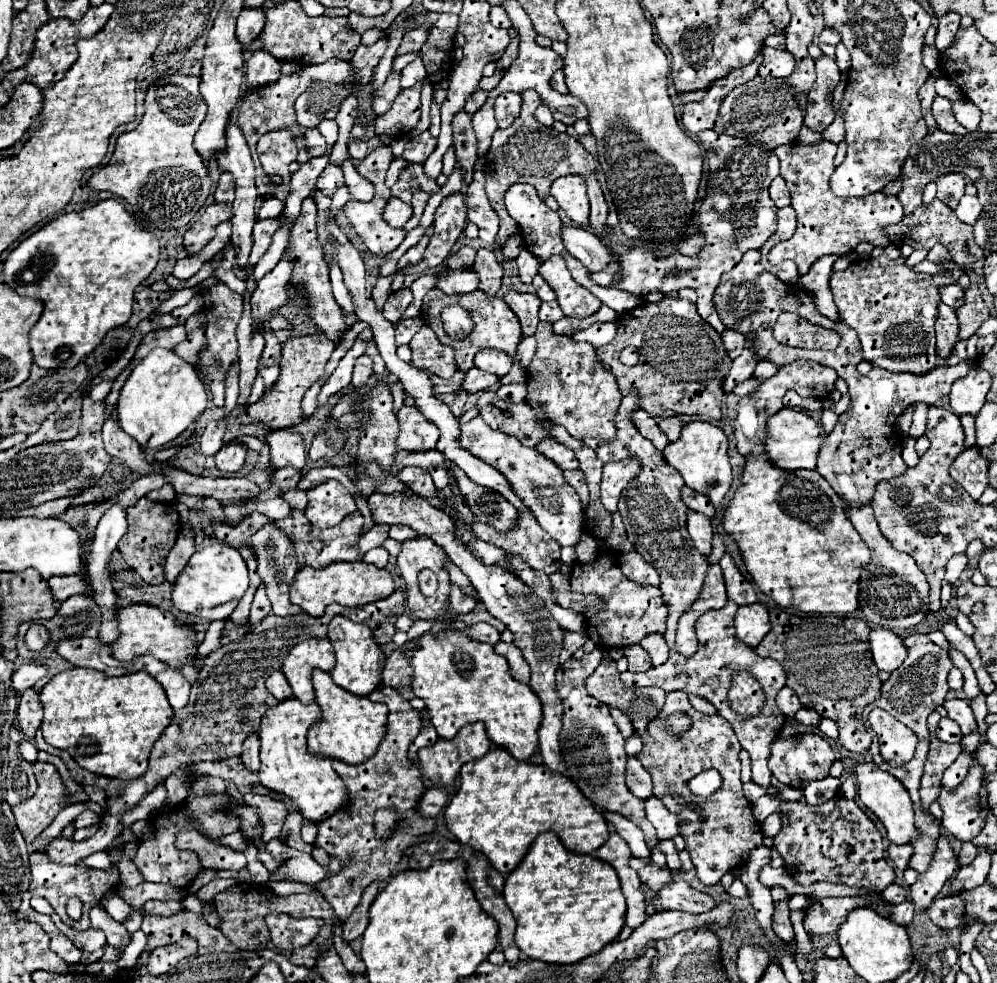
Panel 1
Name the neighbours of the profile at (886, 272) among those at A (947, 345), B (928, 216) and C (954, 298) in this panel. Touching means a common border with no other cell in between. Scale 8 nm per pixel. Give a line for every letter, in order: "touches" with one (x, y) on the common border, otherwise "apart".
A: touches (934, 329)
B: touches (958, 264)
C: touches (941, 287)

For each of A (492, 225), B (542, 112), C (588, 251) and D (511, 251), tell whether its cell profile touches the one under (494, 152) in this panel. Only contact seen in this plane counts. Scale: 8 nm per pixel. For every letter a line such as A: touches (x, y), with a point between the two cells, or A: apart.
A: touches (491, 205)
B: touches (536, 119)
C: touches (602, 243)
D: touches (508, 239)

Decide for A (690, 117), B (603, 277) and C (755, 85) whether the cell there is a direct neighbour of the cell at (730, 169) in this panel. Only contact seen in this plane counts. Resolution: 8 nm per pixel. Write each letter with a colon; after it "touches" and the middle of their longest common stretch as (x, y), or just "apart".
A: touches (704, 129)
B: touches (618, 272)
C: touches (726, 133)

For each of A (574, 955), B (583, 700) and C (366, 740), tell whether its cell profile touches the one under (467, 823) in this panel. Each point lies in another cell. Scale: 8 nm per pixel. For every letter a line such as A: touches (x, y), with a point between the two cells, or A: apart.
A: touches (562, 843)
B: touches (583, 793)
C: apart

